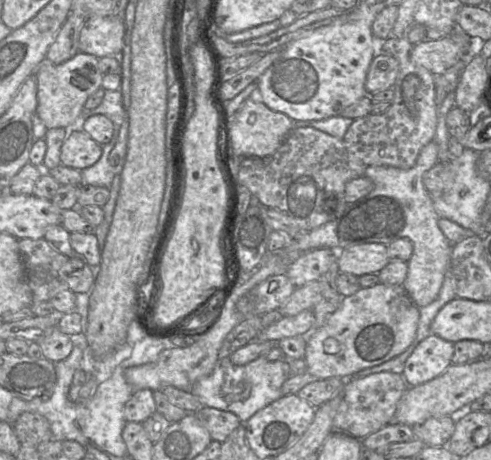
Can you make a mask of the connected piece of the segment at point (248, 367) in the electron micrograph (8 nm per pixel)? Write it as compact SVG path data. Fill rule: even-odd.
M260 356L245 365L235 365L230 358L227 357L219 359L213 372L210 375L199 379L192 385L190 392L200 400L202 406L232 412L239 417L243 424L245 424L257 411L265 408L283 396L282 385L289 376L290 373L287 359L271 362L266 356Z

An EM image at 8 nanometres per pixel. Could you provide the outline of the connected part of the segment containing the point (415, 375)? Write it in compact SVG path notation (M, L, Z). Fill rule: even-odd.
M430 334L405 362L402 376L409 386L417 386L441 375L451 364L454 343Z

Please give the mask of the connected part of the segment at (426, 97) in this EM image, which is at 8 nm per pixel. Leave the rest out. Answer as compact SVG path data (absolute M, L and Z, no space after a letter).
M406 37L385 40L376 38L374 56L390 54L399 64L393 85L394 97L387 111L356 118L342 141L347 150L365 166L392 166L409 169L414 166L421 149L434 140L438 123L438 105L435 99L435 76L426 68L411 61L413 44Z

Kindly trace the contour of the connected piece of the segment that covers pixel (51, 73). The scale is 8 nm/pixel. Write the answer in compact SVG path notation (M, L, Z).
M79 51L73 58L61 64L42 63L34 73L37 81L36 115L47 129L71 129L79 126L87 99L100 87L104 74L99 69L99 58Z

